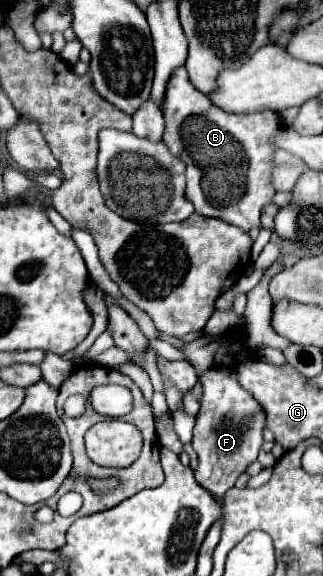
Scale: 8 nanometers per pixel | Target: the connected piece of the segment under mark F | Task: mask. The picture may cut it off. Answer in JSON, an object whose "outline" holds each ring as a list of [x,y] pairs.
{"outline":[[[209,369],[199,381],[203,385],[203,399],[193,429],[193,449],[199,457],[195,479],[215,499],[223,499],[225,491],[235,485],[247,465],[257,459],[263,443],[263,411],[255,399],[239,387],[237,373],[231,369]]]}

